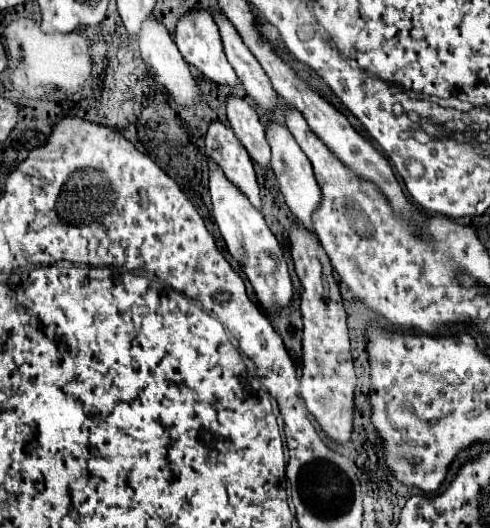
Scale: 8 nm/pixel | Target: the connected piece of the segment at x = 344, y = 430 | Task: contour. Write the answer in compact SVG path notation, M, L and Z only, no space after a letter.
M294 224L290 232L292 244L292 260L296 266L296 274L304 286L302 292L302 318L304 318L304 372L302 372L302 398L306 408L322 430L338 440L346 442L352 432L352 414L354 414L354 366L350 356L350 340L348 340L348 326L346 326L346 312L342 306L338 284L332 276L332 264L322 244L306 230L302 224Z

